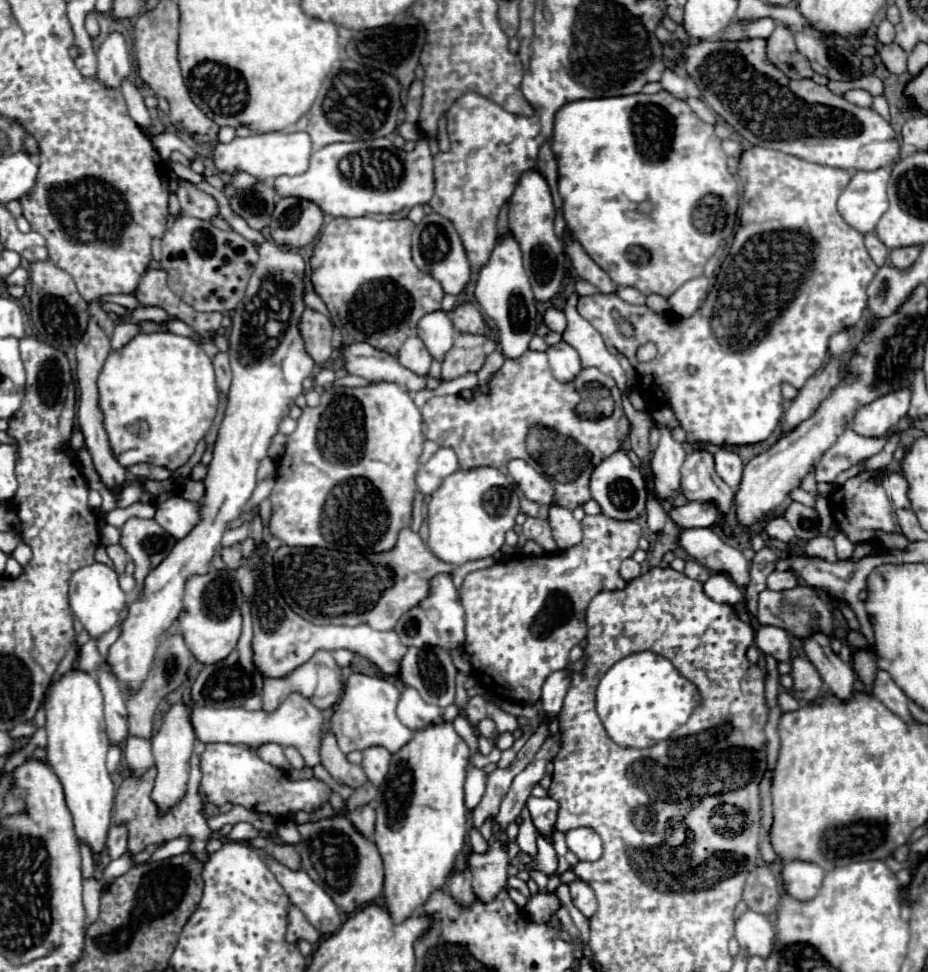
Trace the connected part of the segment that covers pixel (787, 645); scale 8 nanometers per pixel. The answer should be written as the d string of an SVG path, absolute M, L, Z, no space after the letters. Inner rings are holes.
M761 626L757 630L755 644L763 654L773 656L775 660L791 660L791 636L787 630L777 626Z

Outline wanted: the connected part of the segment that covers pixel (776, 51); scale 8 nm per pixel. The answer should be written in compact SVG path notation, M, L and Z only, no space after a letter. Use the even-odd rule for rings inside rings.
M783 24L769 36L769 60L781 66L791 78L811 78L815 74L811 62L797 50L791 30Z

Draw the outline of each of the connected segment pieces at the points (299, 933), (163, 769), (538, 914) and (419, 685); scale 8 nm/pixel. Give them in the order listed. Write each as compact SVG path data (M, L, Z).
M289 906L289 914L287 914L287 942L297 944L299 940L307 940L311 944L315 944L321 934L317 934L317 930L309 924L309 920L301 914L301 910L297 906Z
M179 700L171 704L159 732L151 740L155 766L157 766L157 782L153 788L153 800L159 804L163 812L169 810L169 806L175 806L187 790L187 778L189 778L189 768L191 768L189 758L193 754L193 742L195 742L195 728L191 724L191 706Z
M553 874L549 876L549 882L547 882L547 892L539 892L539 894L533 894L525 906L525 912L531 920L535 922L545 922L545 918L549 918L549 914L557 912L563 904L557 896L557 888L561 886L561 876L559 874Z
M409 646L401 660L399 680L413 686L433 706L449 706L455 700L455 666L447 650L439 646Z

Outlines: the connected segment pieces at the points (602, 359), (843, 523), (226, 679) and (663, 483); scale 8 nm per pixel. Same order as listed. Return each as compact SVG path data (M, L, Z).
M573 292L567 300L567 306L565 306L567 330L563 332L563 340L569 342L579 352L581 364L585 368L587 366L599 368L603 374L613 376L621 390L627 390L629 384L627 384L625 370L621 368L617 358L607 352L601 334L585 318L581 318L581 314L577 312L577 300L579 300L577 292Z
M875 470L875 472L859 472L857 476L849 478L843 486L835 488L829 494L829 506L831 506L831 514L835 518L835 522L839 524L839 530L843 534L847 534L855 544L867 542L875 538L875 530L887 530L887 532L899 532L899 526L895 522L895 506L893 502L887 498L883 486L881 486L881 476L889 474L889 470Z
M249 620L245 622L245 630L239 638L239 644L235 646L235 650L221 662L217 664L211 664L211 666L205 666L193 688L191 688L191 696L193 696L193 702L199 704L197 706L211 706L211 708L221 708L221 706L241 706L243 700L251 698L251 696L257 696L261 694L263 690L263 684L265 684L265 678L263 674L257 670L255 662L253 662L253 650L251 650L251 642L253 642L253 630L249 626Z
M659 426L661 440L653 454L653 472L655 472L655 490L659 496L673 500L677 494L673 490L679 490L679 468L685 460L685 448L681 442L673 440L671 428Z

